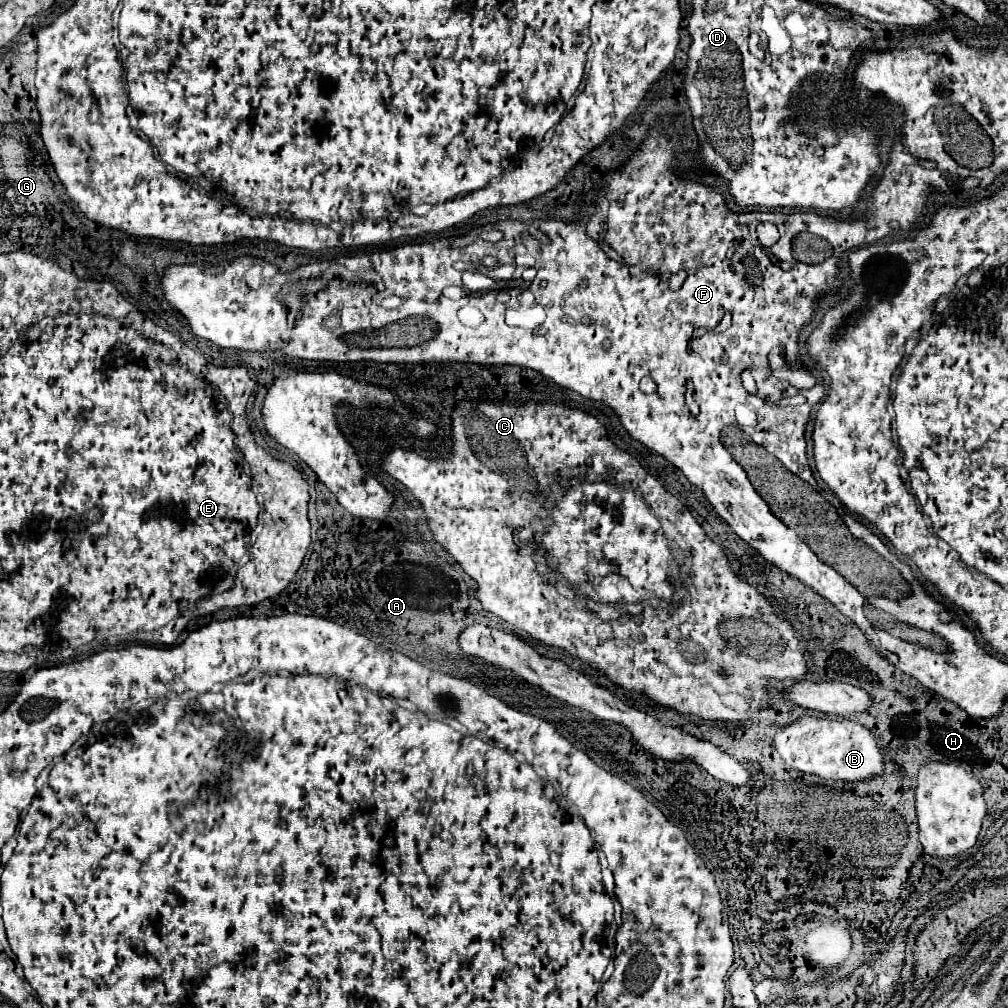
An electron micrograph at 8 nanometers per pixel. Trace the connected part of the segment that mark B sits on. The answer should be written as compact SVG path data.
M803 716L795 724L779 730L773 744L791 768L797 768L805 774L815 774L825 780L863 782L883 774L881 768L875 768L875 750L879 750L875 736L869 728L853 720L827 720Z

